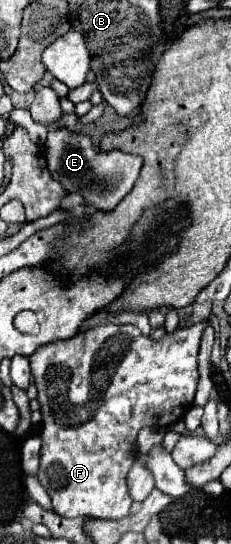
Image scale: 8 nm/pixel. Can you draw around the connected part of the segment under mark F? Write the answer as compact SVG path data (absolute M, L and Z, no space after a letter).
M207 321L177 329L161 341L153 341L135 329L135 325L99 325L85 335L79 333L65 341L43 345L35 357L29 357L31 371L39 389L43 429L41 429L41 467L39 483L51 495L55 513L63 517L123 519L131 509L127 489L127 471L137 457L137 433L143 427L167 427L181 419L193 405L199 371L197 353Z

